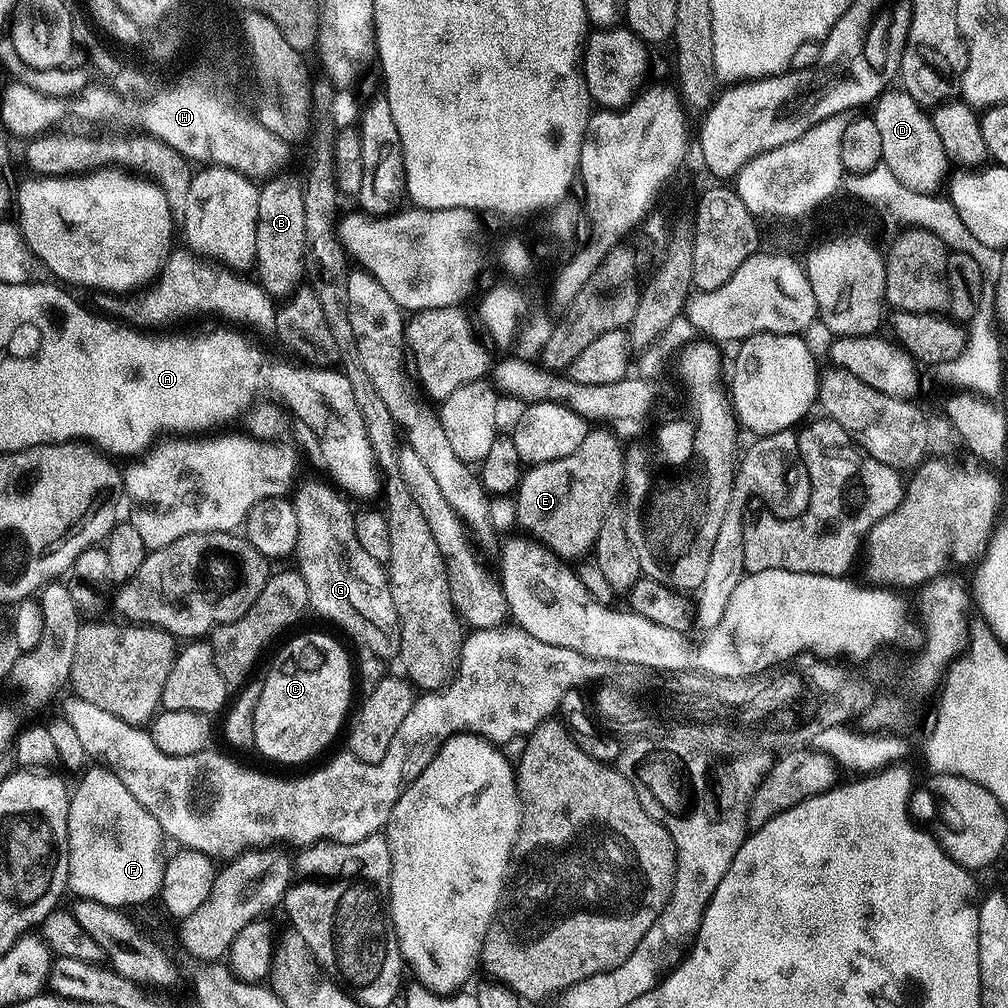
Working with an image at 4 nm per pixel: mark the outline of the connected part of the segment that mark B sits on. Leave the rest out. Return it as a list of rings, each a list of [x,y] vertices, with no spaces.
[[[289,170],[281,171],[279,174],[265,179],[260,188],[258,198],[258,218],[256,219],[256,262],[255,271],[260,271],[258,275],[259,283],[264,285],[269,296],[273,298],[284,298],[301,287],[305,279],[305,249],[306,249],[306,225],[305,225],[305,205],[304,197],[305,181],[295,176]]]

